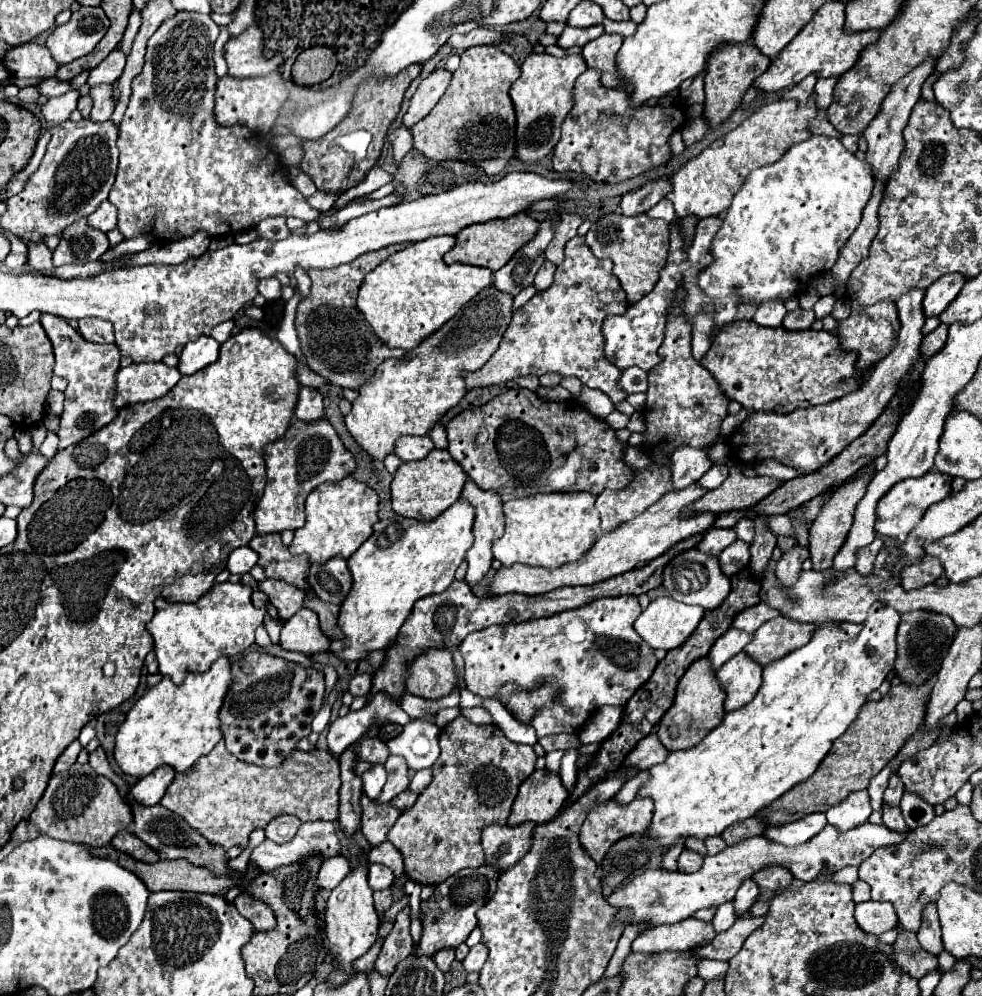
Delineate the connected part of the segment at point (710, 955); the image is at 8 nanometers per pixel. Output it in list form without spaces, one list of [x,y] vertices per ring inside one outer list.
[[[748,917],[748,919],[736,919],[736,923],[728,929],[728,931],[722,931],[714,937],[714,941],[710,941],[708,945],[692,951],[694,955],[702,955],[704,959],[722,959],[722,961],[728,961],[732,959],[740,949],[742,949],[742,943],[746,941],[746,937],[758,929],[760,925],[765,922],[765,917]]]

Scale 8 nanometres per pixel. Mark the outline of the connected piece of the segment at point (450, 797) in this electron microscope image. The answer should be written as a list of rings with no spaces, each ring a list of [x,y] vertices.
[[[456,717],[442,729],[440,749],[440,757],[432,765],[432,783],[418,795],[418,801],[410,809],[400,813],[398,821],[388,833],[388,841],[404,857],[406,877],[420,885],[438,885],[460,869],[480,867],[484,863],[484,851],[480,845],[482,829],[490,823],[504,825],[508,821],[520,783],[536,769],[536,753],[530,745],[512,743],[496,725],[474,725],[466,717]]]

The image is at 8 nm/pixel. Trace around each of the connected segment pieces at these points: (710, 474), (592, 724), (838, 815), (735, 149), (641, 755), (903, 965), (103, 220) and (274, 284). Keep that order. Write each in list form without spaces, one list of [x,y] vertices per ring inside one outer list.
[[[712,465],[712,467],[698,479],[698,485],[702,485],[704,489],[714,489],[714,487],[718,487],[726,477],[728,477],[728,467],[726,467],[726,465]]]
[[[602,707],[598,713],[594,713],[590,717],[590,721],[586,723],[586,727],[582,729],[582,733],[578,735],[580,743],[600,743],[604,741],[610,733],[616,730],[616,727],[622,720],[622,709],[624,707]]]
[[[864,789],[864,791],[850,793],[848,799],[844,799],[840,805],[830,807],[826,811],[826,821],[840,831],[848,831],[866,823],[870,813],[872,813],[870,797],[868,797],[868,791]]]
[[[814,95],[806,109],[798,109],[796,101],[774,101],[758,109],[748,119],[744,119],[736,129],[728,131],[724,137],[716,139],[700,155],[686,161],[670,177],[672,191],[666,195],[666,199],[676,209],[676,217],[684,219],[688,215],[696,215],[698,219],[706,219],[726,211],[732,203],[732,195],[738,191],[750,169],[778,161],[788,147],[802,143],[812,135],[808,127],[814,115]]]
[[[650,733],[650,735],[646,735],[646,737],[636,745],[634,751],[628,753],[628,757],[624,759],[624,763],[630,761],[630,763],[634,763],[636,767],[640,765],[640,769],[648,769],[648,767],[664,761],[666,755],[668,755],[668,749],[664,749],[664,745],[662,745],[660,739],[656,737],[656,733]]]
[[[898,929],[898,933],[900,937],[894,943],[894,955],[896,955],[896,965],[904,973],[908,973],[914,979],[920,979],[922,975],[938,969],[938,959],[920,947],[914,933],[904,929]]]
[[[104,201],[104,205],[100,205],[100,209],[96,209],[96,213],[92,213],[92,217],[88,217],[88,223],[104,233],[114,229],[116,221],[118,221],[118,213],[110,201]]]
[[[268,277],[264,281],[258,281],[258,293],[266,301],[276,301],[280,299],[280,281],[276,277]]]

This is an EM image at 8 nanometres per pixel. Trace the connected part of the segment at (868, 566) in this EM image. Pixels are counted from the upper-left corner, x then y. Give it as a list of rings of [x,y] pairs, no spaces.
[[[874,539],[870,545],[862,547],[858,551],[858,561],[856,561],[856,571],[860,575],[872,575],[872,569],[874,569],[874,559],[876,555],[880,553],[880,547],[882,547],[882,541],[880,539]]]

